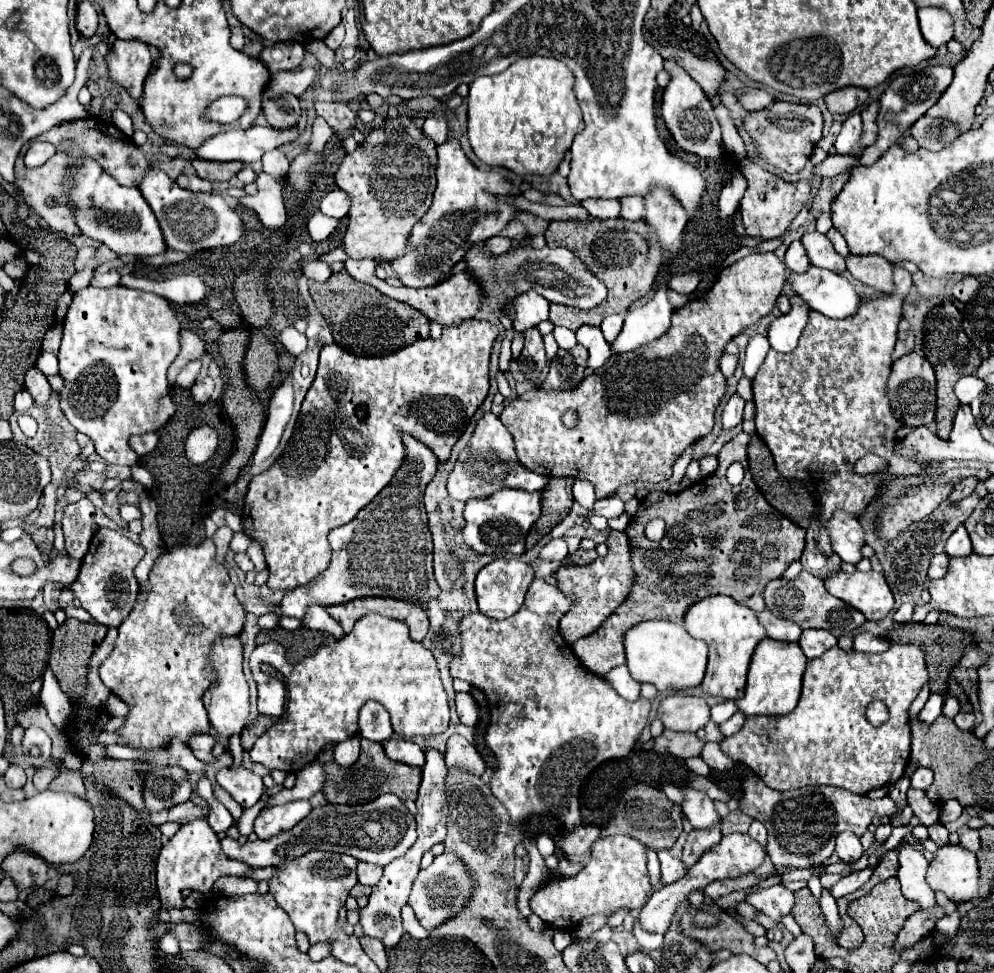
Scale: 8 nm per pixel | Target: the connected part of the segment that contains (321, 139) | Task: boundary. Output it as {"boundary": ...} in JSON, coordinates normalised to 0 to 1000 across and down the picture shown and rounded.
{"boundary":[[[319,118],[314,129],[315,132],[319,132],[320,135],[314,135],[314,141],[312,141],[312,147],[310,147],[310,153],[308,155],[314,155],[314,157],[320,157],[320,155],[324,155],[326,153],[326,149],[328,149],[328,145],[332,143],[332,139],[334,139],[334,133],[330,131],[330,126],[326,124],[326,121]]]}

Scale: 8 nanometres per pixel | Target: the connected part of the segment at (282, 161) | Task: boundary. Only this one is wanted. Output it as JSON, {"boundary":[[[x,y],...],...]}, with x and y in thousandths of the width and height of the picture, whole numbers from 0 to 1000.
{"boundary":[[[282,153],[270,155],[264,161],[264,174],[266,174],[266,178],[272,178],[272,180],[288,180],[290,163],[288,163],[288,159]]]}

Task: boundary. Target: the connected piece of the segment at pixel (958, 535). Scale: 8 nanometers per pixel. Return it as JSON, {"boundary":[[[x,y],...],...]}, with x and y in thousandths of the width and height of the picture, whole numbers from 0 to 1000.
{"boundary":[[[966,540],[952,556],[952,568],[956,572],[962,572],[962,570],[976,570],[978,568],[978,558],[974,554],[974,548],[970,544],[970,540]]]}

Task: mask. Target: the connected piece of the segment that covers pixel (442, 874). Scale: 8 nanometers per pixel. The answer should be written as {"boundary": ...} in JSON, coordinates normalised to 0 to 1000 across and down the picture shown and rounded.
{"boundary":[[[445,877],[435,885],[433,891],[423,893],[421,901],[414,908],[410,930],[416,934],[423,951],[433,957],[449,949],[453,942],[459,942],[469,932],[475,914],[477,914],[477,903],[469,887],[459,877]]]}

